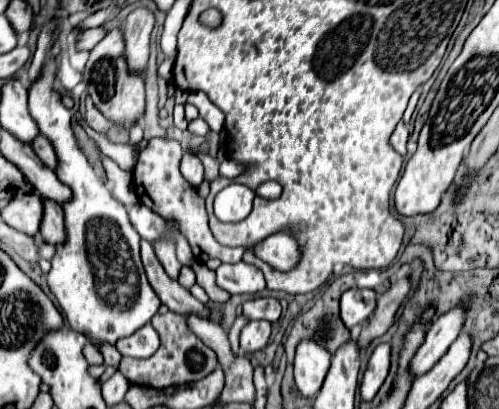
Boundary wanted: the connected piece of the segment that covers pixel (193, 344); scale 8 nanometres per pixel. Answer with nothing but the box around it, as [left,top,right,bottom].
[119,311,217,389]

